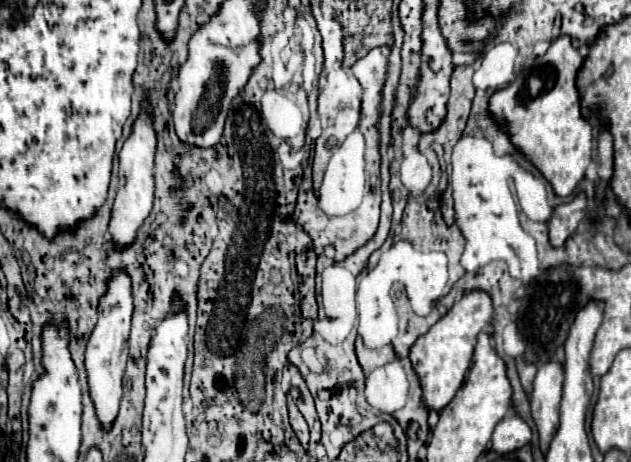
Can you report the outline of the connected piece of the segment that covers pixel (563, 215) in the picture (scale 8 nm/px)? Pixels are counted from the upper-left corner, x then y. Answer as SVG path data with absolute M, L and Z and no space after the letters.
M579 193L573 201L557 205L553 217L547 221L549 225L549 241L553 247L561 247L569 235L573 235L579 223L587 217L587 197Z

